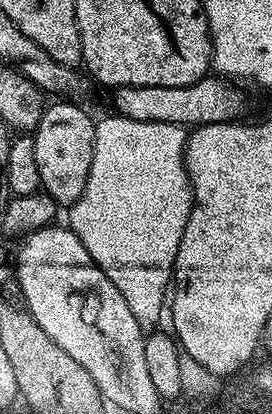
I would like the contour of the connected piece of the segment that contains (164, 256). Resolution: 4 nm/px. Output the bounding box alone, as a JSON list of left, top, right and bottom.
[67,115,193,330]

